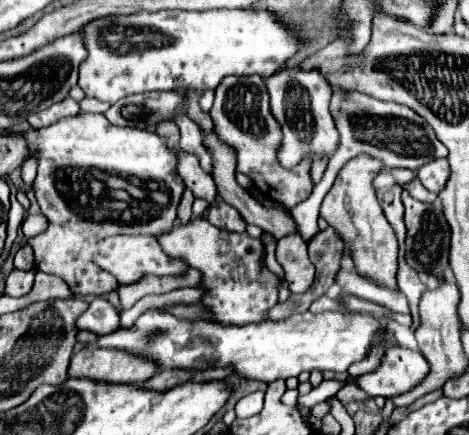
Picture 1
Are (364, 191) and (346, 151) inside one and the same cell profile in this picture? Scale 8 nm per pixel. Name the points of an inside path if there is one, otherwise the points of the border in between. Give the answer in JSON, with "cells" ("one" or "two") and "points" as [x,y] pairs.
{"cells":"two","points":[[332,187],[332,184],[337,180],[338,172],[349,161],[355,159],[356,156],[370,155],[373,159],[381,160],[382,163]]}

